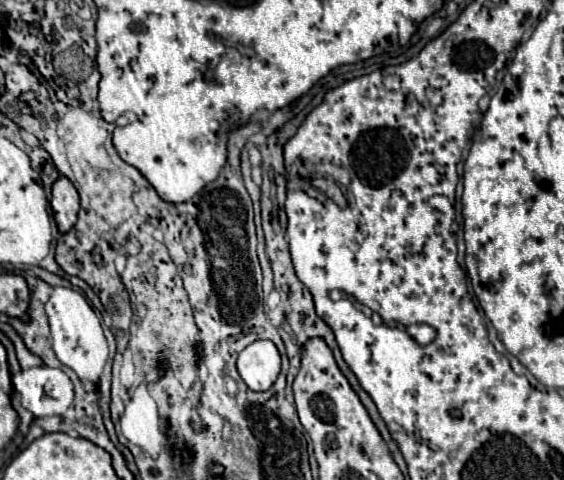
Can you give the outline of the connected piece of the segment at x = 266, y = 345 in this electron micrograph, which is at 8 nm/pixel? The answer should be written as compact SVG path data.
M256 340L238 356L238 372L254 392L268 390L280 374L280 352L270 340Z

